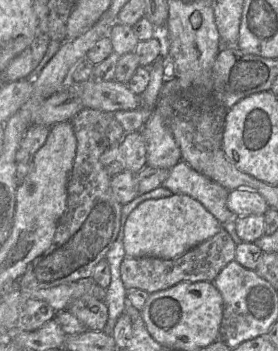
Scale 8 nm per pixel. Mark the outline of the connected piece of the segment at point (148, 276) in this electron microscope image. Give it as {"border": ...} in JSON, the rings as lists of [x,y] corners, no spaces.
{"border":[[[225,229],[175,259],[128,257],[121,263],[120,273],[127,291],[141,289],[151,294],[181,282],[213,282],[220,271],[235,258],[236,245]]]}

